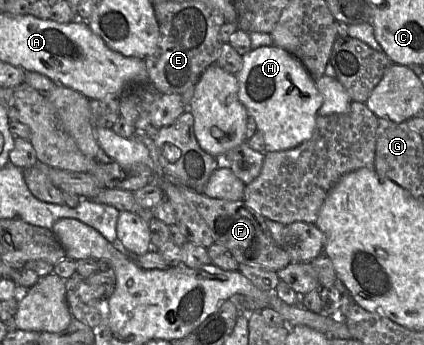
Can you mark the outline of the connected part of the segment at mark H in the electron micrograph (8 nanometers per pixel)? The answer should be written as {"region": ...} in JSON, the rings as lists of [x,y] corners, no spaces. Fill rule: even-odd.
{"region":[[[272,46],[252,49],[242,57],[243,65],[236,74],[238,97],[262,133],[268,152],[298,147],[314,132],[323,97],[314,78],[304,65],[286,50]]]}

